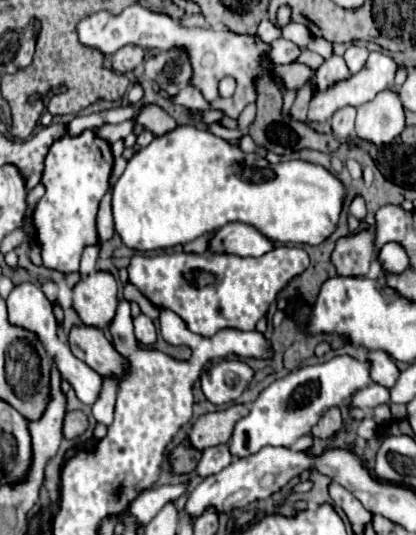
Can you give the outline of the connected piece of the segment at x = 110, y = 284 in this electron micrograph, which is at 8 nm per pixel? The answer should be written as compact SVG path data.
M94 271L74 287L74 309L82 323L106 329L118 307L118 283L110 273Z

